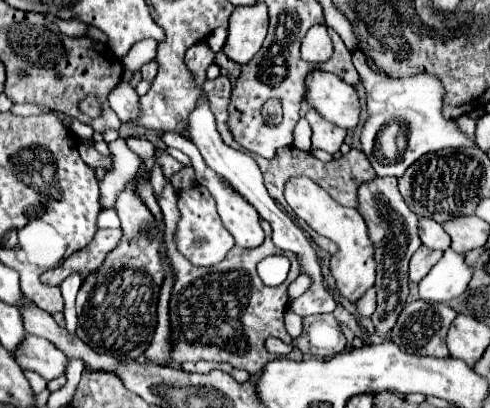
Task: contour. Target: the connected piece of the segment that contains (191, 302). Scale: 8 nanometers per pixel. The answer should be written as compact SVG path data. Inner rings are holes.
M167 180L165 190L159 196L159 206L163 212L165 258L171 264L171 270L175 274L175 284L171 290L169 300L169 322L171 322L171 360L175 364L183 364L187 360L205 360L205 362L225 362L233 368L247 370L249 374L259 374L267 362L271 362L275 356L265 350L265 340L269 336L275 336L283 342L291 342L291 336L287 334L283 326L283 314L289 308L287 302L287 286L293 282L299 272L297 256L287 252L285 256L291 262L289 278L281 286L265 286L255 270L257 262L279 254L279 250L271 242L271 226L261 220L261 228L265 232L265 242L253 250L245 248L231 248L227 258L223 262L199 268L187 262L183 254L179 254L175 242L177 222L179 222L179 208L175 202L177 194Z

